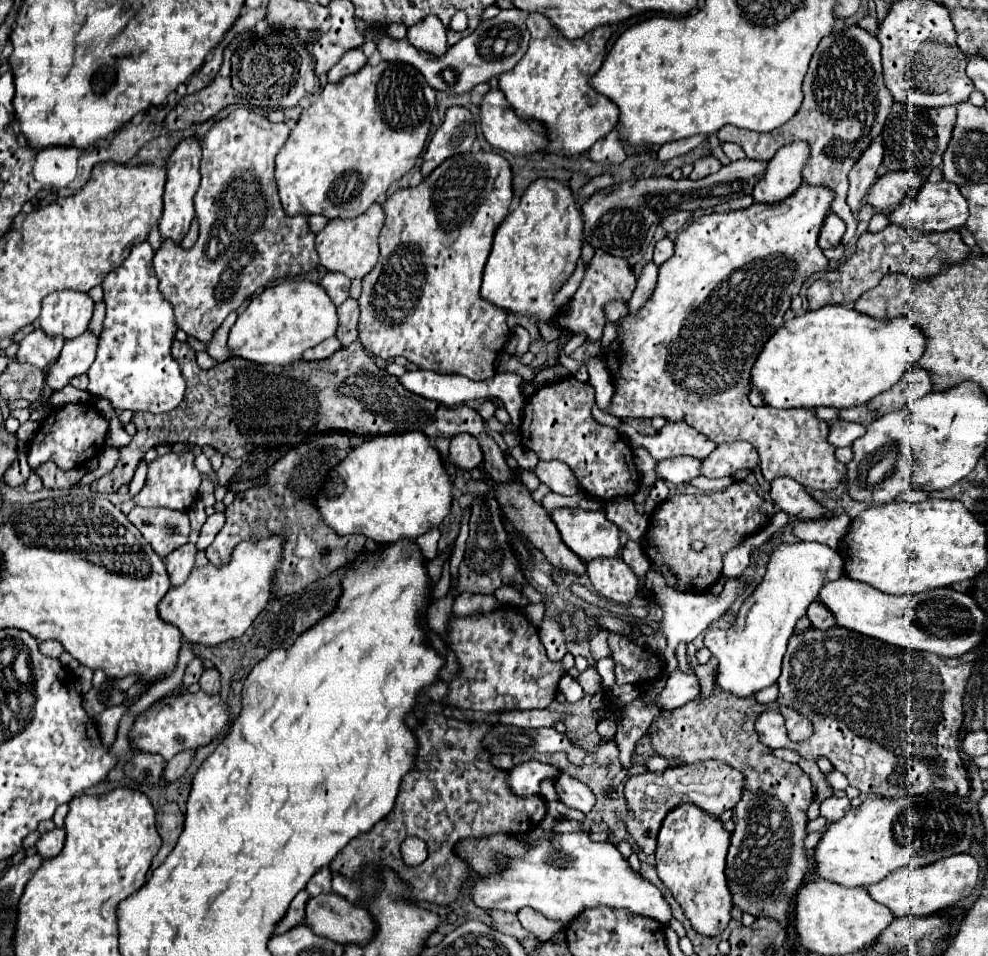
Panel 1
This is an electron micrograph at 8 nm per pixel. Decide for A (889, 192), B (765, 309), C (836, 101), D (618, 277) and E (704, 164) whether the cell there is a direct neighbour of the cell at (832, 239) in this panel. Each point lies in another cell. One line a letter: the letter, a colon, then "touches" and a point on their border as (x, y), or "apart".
A: apart
B: touches (819, 231)
C: touches (843, 222)
D: apart
E: apart

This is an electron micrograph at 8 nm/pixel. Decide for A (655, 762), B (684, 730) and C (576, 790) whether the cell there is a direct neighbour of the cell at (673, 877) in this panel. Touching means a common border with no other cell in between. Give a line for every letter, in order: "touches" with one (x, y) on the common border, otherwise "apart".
A: apart
B: touches (725, 873)
C: apart

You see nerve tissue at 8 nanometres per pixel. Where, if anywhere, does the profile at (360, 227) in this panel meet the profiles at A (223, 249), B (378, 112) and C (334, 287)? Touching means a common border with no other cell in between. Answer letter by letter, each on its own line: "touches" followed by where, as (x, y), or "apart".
A: touches (315, 249)
B: touches (354, 216)
C: touches (340, 273)

